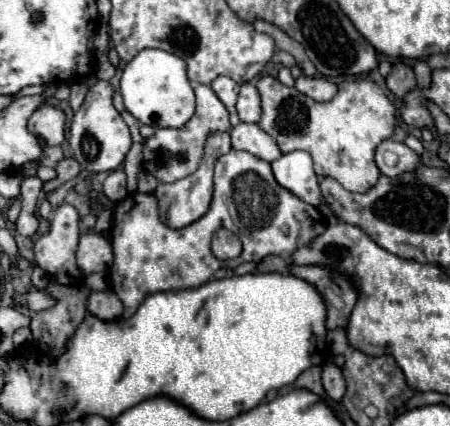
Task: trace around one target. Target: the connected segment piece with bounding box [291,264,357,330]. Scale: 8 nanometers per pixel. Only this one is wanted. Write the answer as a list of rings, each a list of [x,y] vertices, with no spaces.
[[[293,266],[291,272],[297,278],[307,280],[321,294],[327,306],[327,328],[343,328],[349,320],[349,314],[357,302],[355,288],[331,270],[317,270],[317,266]]]

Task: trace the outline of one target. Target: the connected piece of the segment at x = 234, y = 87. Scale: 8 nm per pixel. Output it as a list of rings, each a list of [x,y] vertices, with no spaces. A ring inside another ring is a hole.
[[[219,76],[213,80],[211,84],[213,92],[217,94],[217,98],[221,98],[221,102],[225,104],[227,110],[233,110],[235,108],[235,102],[237,102],[237,94],[239,94],[239,84],[233,82],[231,78],[227,76]],[[227,98],[227,100],[225,100]]]

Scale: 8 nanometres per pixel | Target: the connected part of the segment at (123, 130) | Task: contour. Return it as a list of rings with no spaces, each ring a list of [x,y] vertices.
[[[99,80],[93,88],[89,88],[83,106],[73,116],[69,134],[69,144],[71,150],[75,150],[75,160],[81,164],[81,170],[105,172],[105,168],[115,168],[115,164],[123,164],[131,148],[131,134],[113,106],[113,86],[109,82]]]

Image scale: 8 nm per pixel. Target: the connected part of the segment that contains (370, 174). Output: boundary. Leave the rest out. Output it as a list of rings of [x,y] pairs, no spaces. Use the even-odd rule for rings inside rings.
[[[263,76],[257,82],[257,90],[261,94],[261,108],[263,108],[259,128],[277,140],[277,146],[283,154],[295,152],[295,150],[309,152],[313,162],[315,162],[317,176],[321,176],[321,178],[331,176],[349,192],[367,192],[371,186],[377,184],[377,180],[381,176],[381,172],[375,164],[375,148],[383,140],[391,138],[395,132],[395,124],[397,124],[395,106],[385,96],[385,92],[369,78],[359,80],[359,82],[357,80],[341,82],[339,86],[341,86],[341,92],[333,100],[315,102],[313,98],[301,94],[297,88],[289,88],[273,76]]]

